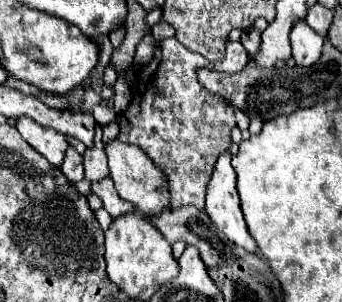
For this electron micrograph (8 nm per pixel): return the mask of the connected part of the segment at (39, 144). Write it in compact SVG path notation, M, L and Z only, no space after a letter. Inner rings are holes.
M18 117L16 129L22 135L22 139L28 141L38 153L42 153L52 165L56 167L62 165L64 153L68 149L68 141L62 133L56 133L54 129L46 129L28 117Z

